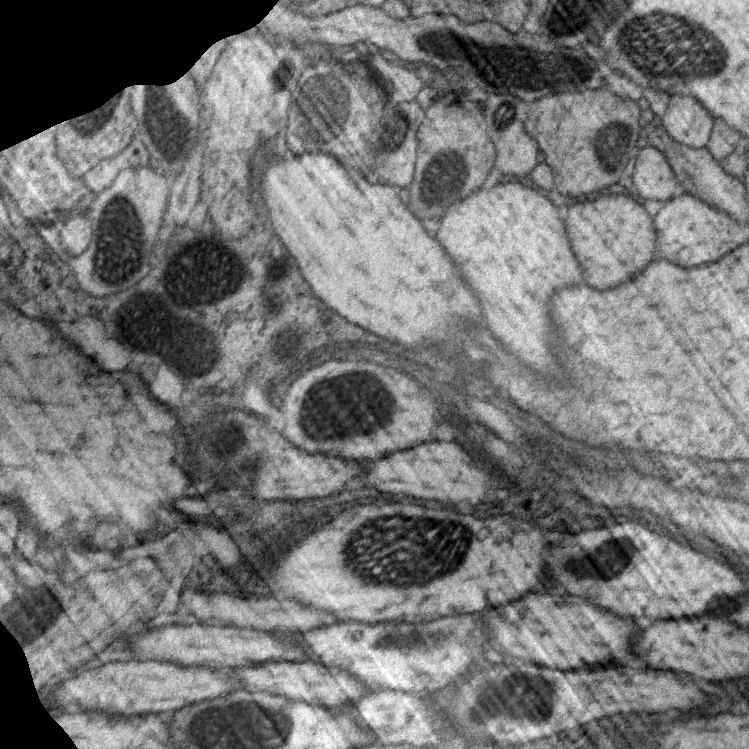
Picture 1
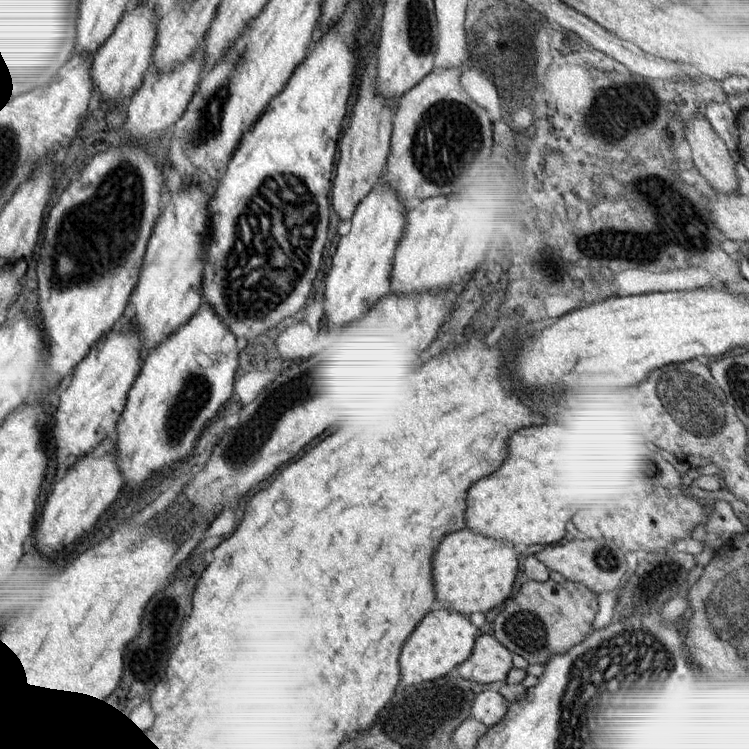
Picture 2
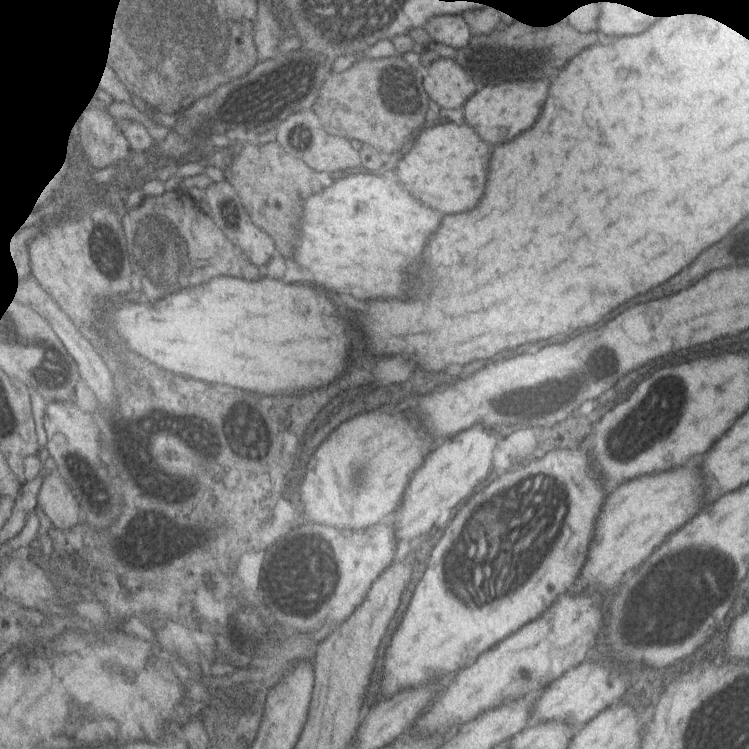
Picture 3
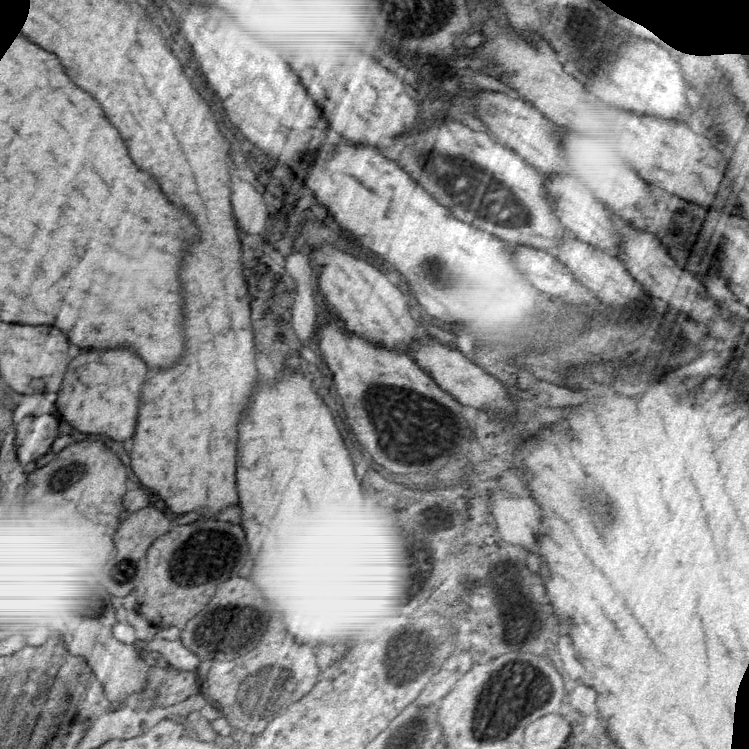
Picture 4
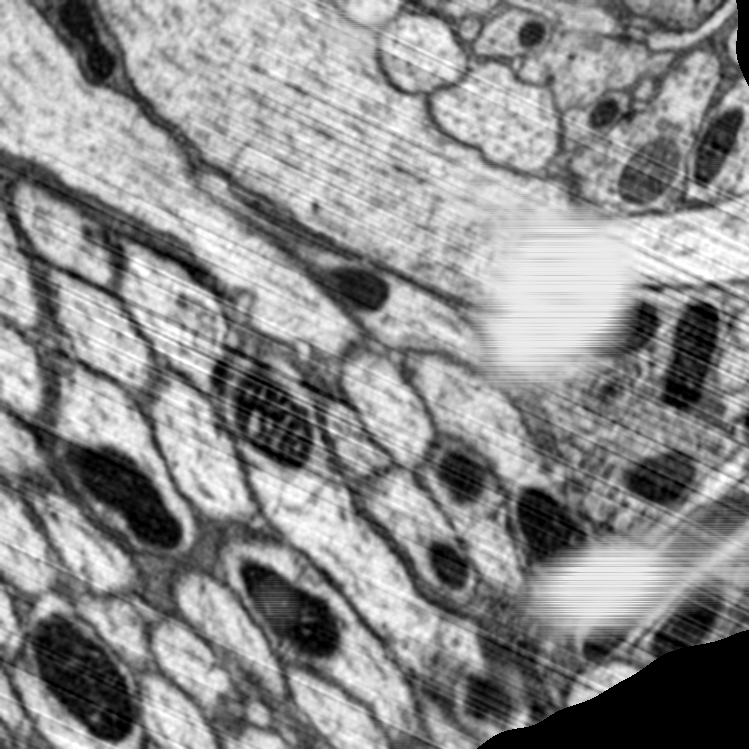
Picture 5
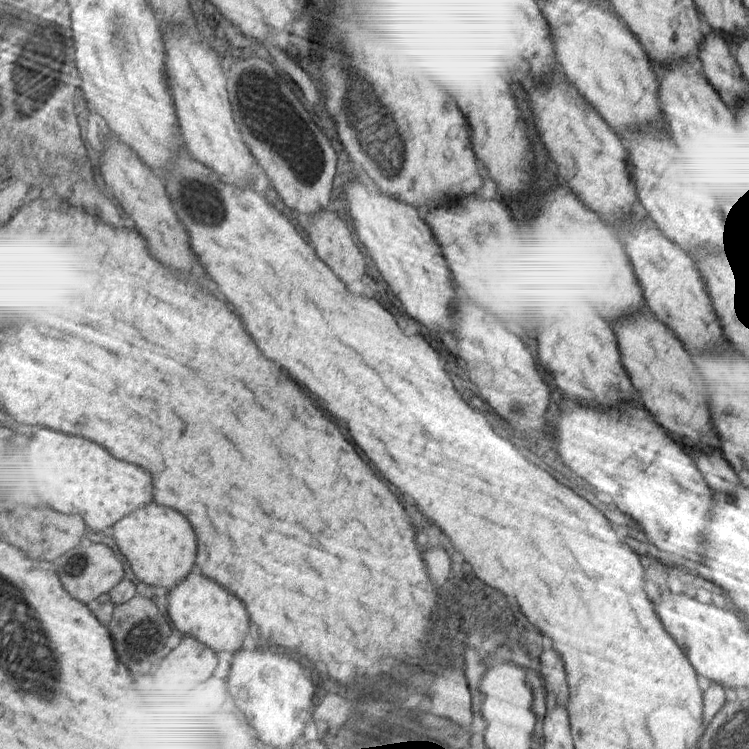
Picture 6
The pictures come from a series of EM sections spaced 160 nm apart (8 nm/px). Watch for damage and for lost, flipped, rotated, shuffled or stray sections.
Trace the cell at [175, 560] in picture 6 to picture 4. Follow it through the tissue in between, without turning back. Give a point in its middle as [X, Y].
[100, 390]

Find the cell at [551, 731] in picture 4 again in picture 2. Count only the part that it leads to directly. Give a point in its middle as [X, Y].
[712, 160]

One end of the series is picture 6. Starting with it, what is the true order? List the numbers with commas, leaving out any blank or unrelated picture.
6, 5, 2, 3, 1, 4

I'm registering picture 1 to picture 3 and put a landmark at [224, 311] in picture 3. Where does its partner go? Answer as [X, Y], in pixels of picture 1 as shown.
[334, 193]

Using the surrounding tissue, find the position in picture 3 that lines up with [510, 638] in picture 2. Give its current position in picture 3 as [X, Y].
[417, 96]

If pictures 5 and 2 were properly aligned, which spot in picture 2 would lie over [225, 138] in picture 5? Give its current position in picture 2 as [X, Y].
[280, 516]

